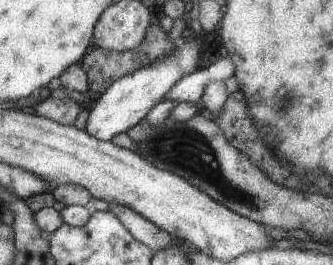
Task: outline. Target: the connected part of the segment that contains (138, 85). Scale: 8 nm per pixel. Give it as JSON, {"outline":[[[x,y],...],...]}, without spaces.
{"outline":[[[204,33],[177,41],[173,53],[168,53],[161,60],[156,60],[153,64],[136,69],[133,73],[125,74],[114,81],[104,93],[95,97],[95,105],[89,114],[85,131],[98,140],[110,141],[114,135],[127,131],[144,120],[150,110],[165,98],[166,93],[169,93],[181,78],[198,71],[198,62],[203,57],[200,40],[203,36]]]}

